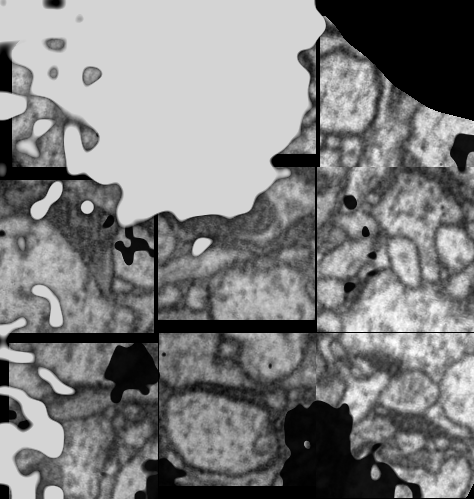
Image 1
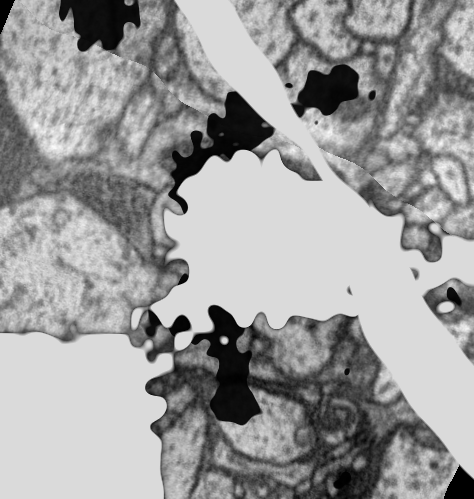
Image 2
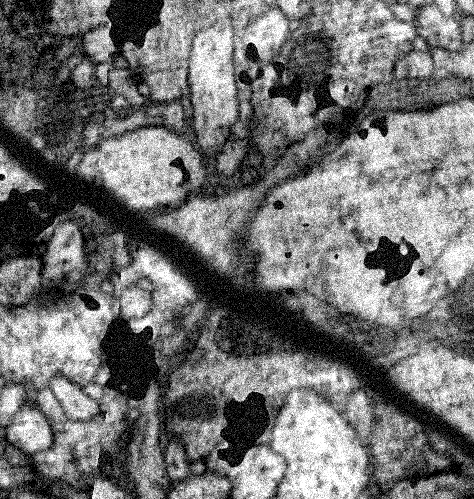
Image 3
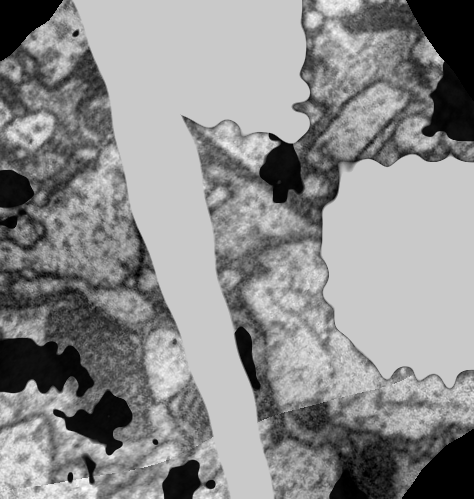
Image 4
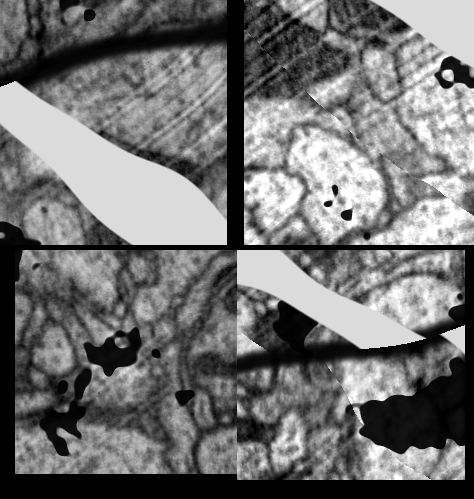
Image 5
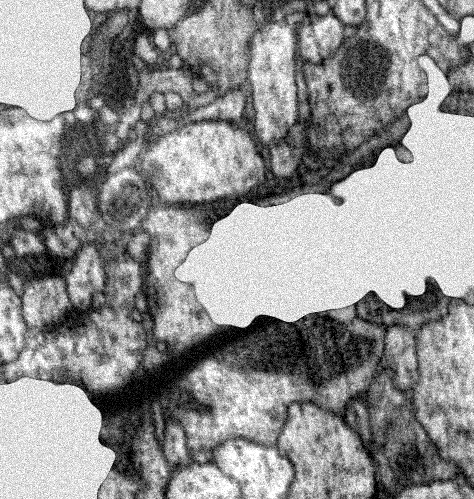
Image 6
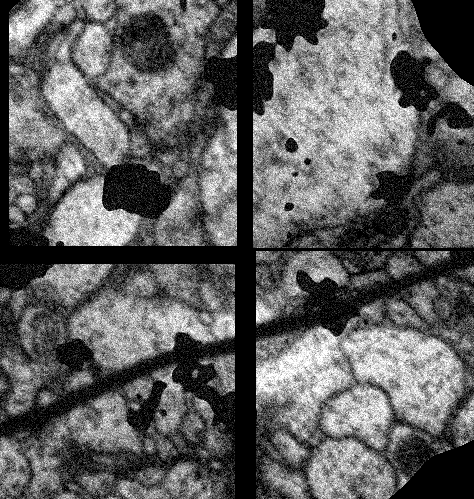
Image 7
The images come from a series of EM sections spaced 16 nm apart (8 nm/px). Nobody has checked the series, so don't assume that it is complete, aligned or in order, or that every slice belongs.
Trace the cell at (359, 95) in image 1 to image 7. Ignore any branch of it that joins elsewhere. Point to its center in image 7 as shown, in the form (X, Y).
(341, 472)

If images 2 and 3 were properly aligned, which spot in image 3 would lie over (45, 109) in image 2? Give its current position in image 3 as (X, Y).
(459, 383)

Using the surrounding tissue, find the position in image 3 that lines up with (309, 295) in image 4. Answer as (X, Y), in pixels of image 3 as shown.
(308, 232)

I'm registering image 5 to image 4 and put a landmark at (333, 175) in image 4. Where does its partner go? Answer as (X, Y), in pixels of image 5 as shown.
(25, 53)

